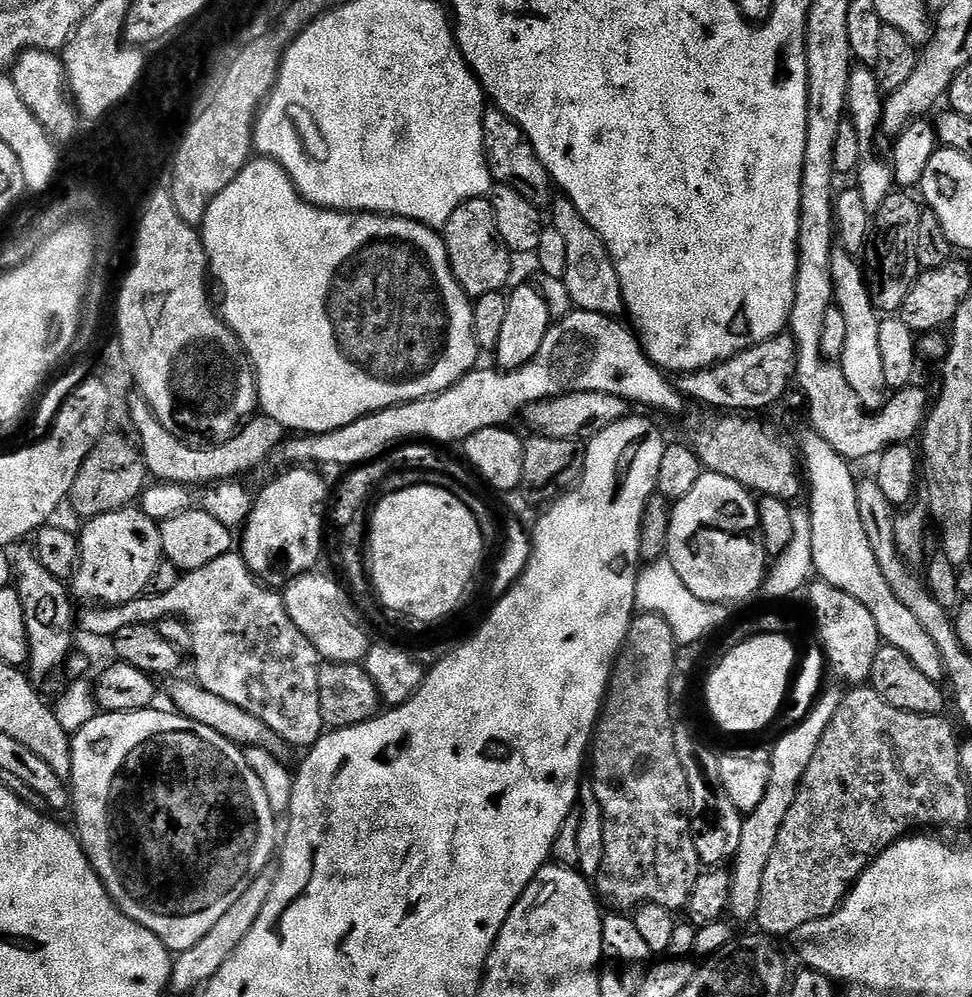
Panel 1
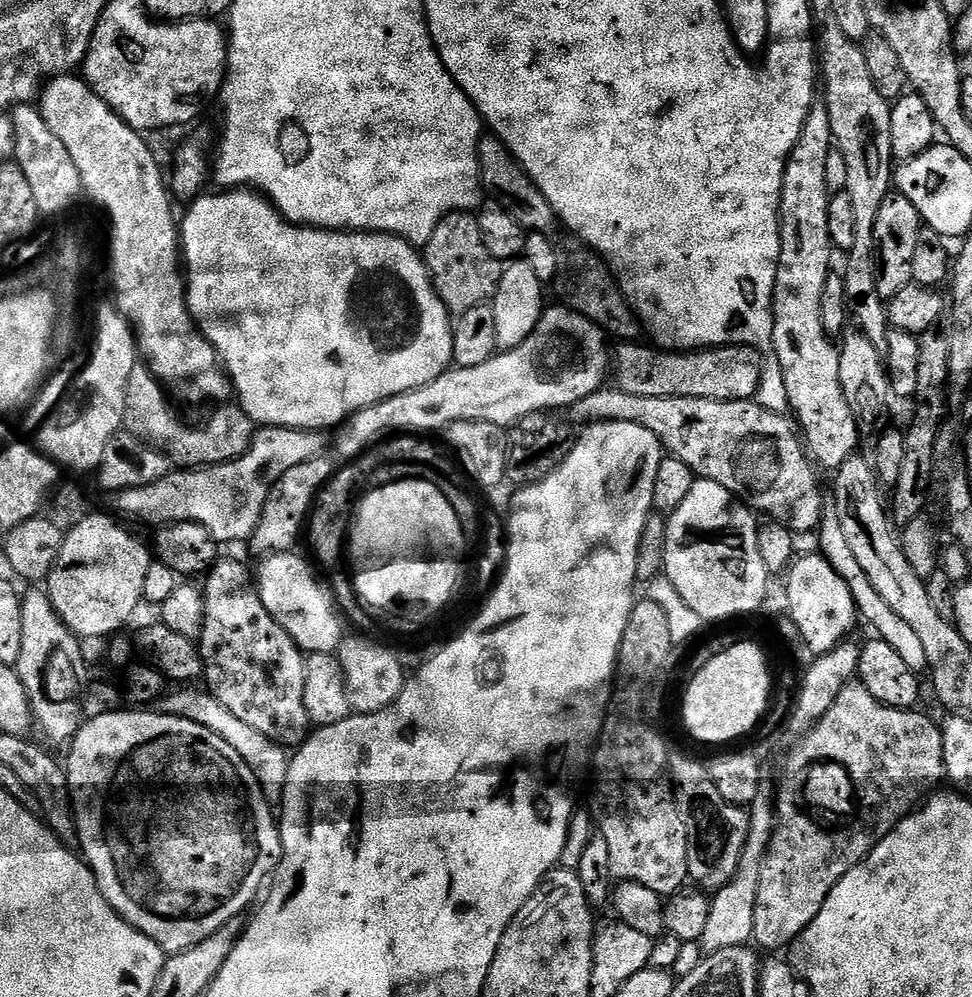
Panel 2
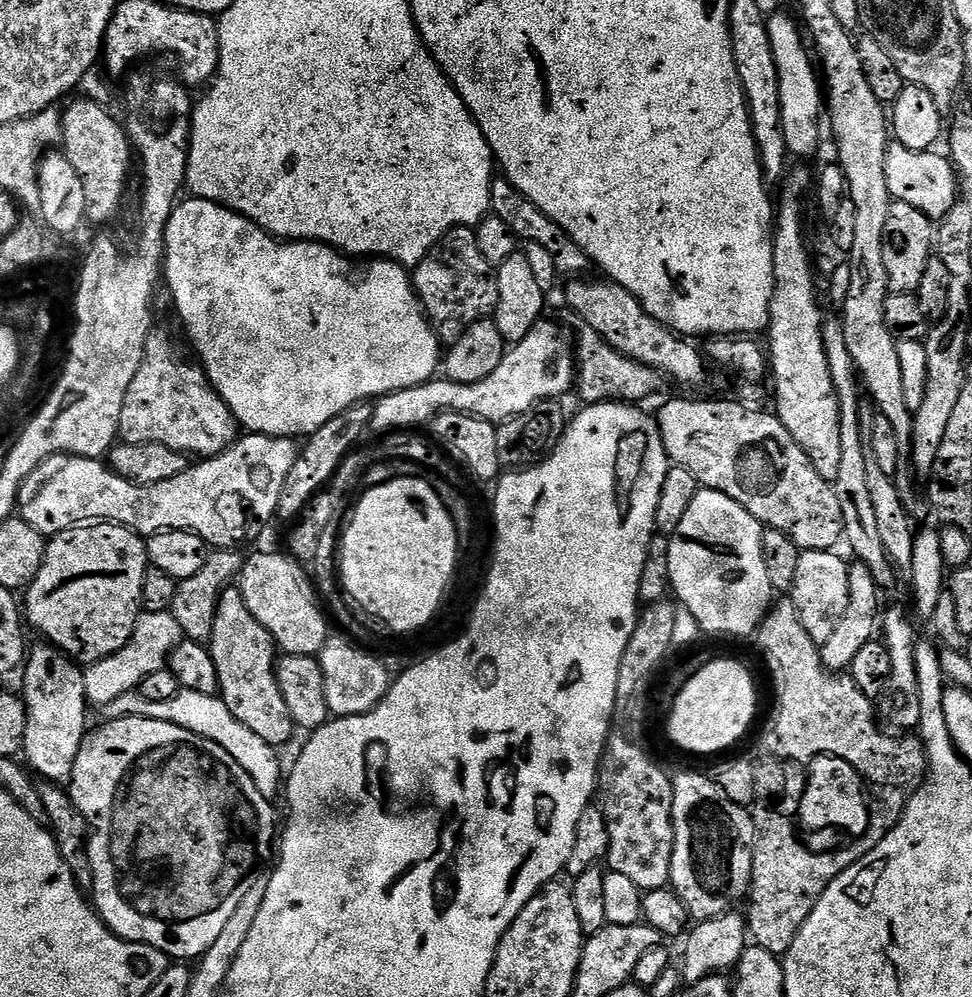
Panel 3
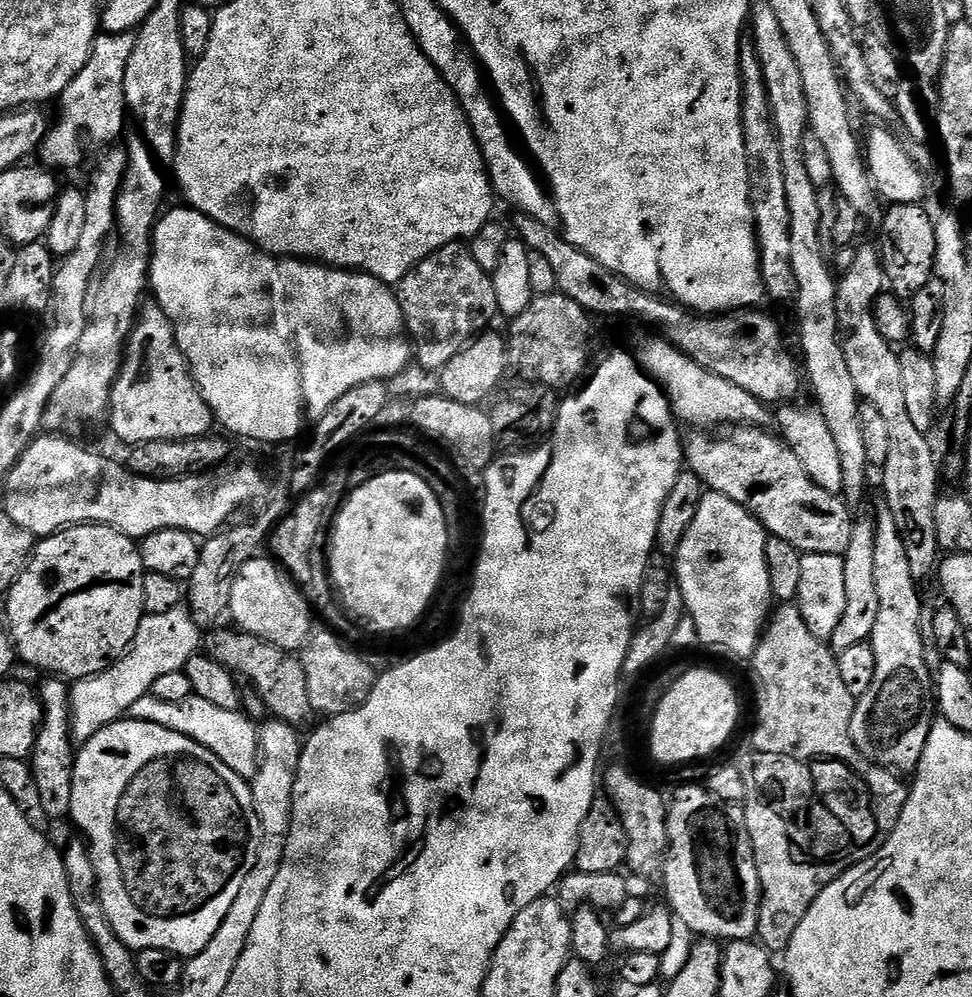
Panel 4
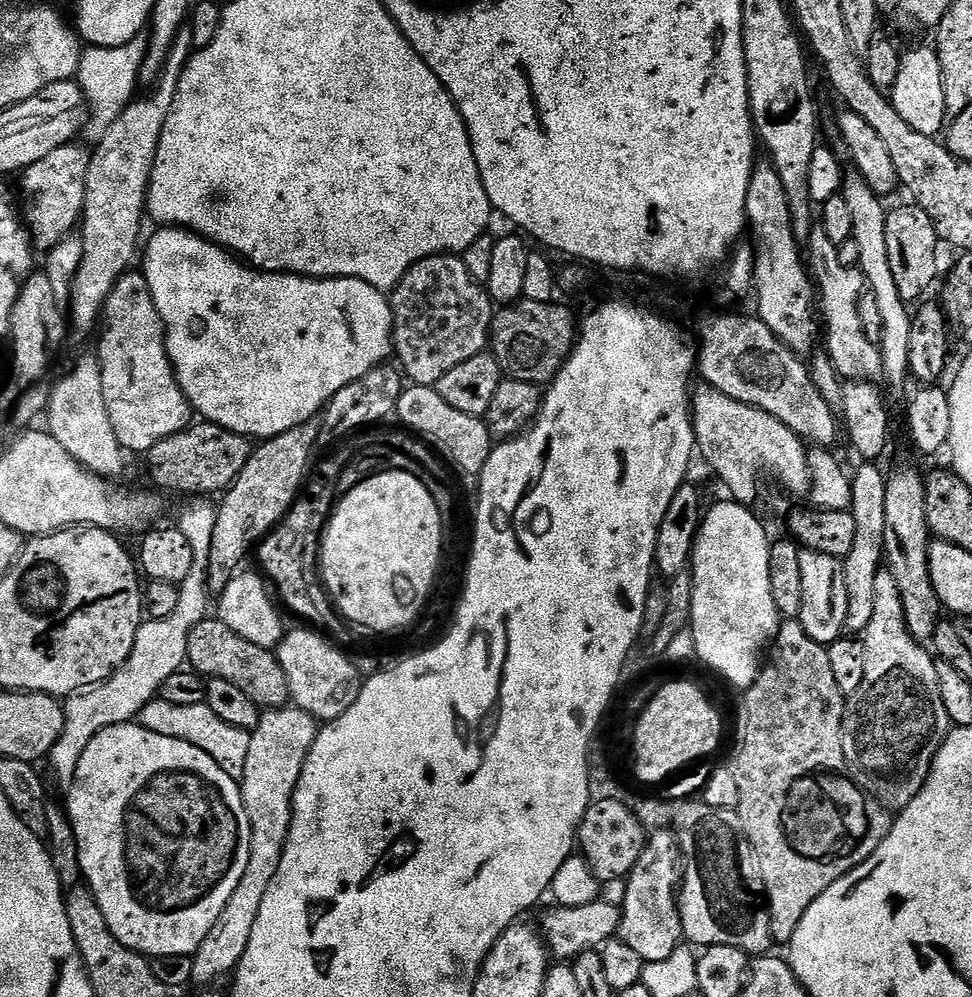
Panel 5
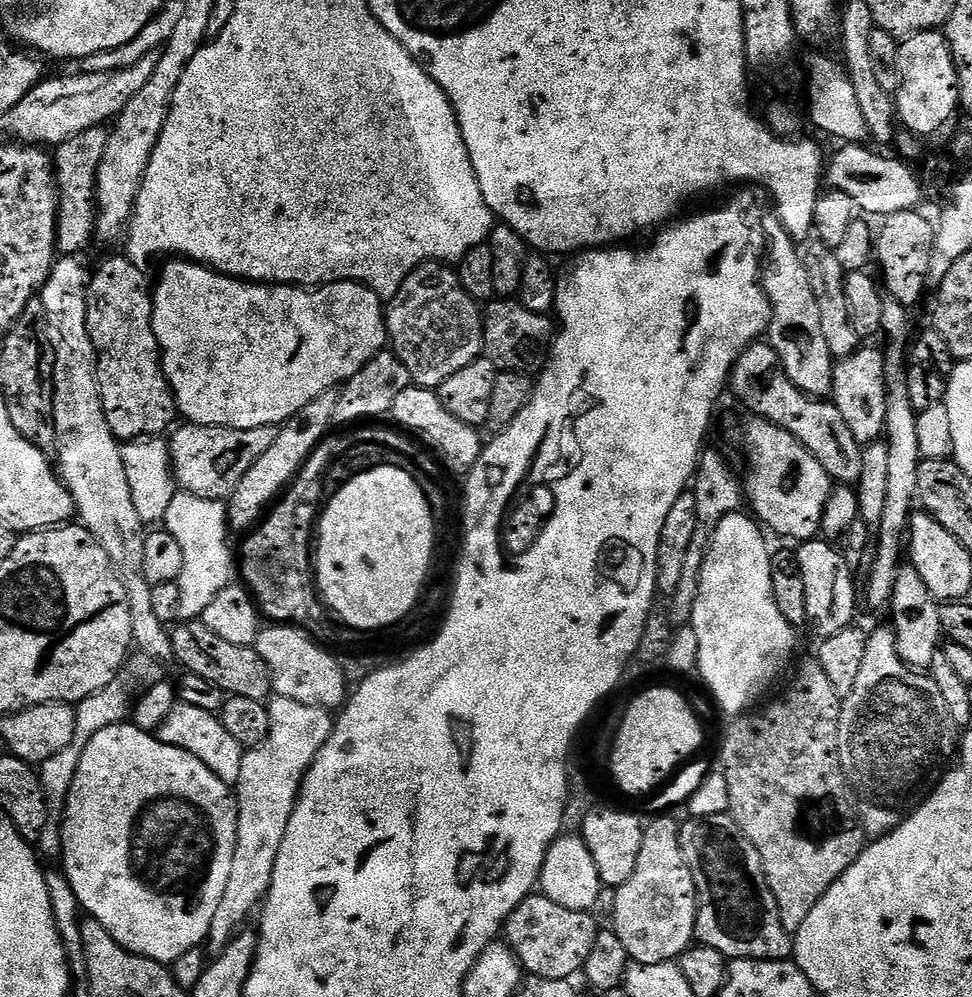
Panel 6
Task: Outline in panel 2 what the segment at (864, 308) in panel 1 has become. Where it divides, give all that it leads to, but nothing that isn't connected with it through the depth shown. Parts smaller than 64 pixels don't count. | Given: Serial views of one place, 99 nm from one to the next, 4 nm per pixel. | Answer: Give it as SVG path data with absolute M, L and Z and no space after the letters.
M861 330L845 331L838 344L836 369L840 379L840 389L856 419L861 437L872 438L887 429L888 407L894 403L892 384L888 380L888 369L881 349Z

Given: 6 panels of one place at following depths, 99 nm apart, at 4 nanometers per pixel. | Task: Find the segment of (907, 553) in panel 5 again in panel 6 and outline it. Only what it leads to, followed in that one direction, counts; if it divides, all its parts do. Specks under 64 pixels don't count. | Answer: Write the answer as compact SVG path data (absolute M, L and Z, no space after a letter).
M911 562L901 563L894 578L894 590L890 601L892 621L890 627L896 634L896 649L898 658L906 662L910 668L917 670L931 669L934 654L941 651L944 627L940 617L941 601L926 590L926 582L922 582L918 570L914 570Z

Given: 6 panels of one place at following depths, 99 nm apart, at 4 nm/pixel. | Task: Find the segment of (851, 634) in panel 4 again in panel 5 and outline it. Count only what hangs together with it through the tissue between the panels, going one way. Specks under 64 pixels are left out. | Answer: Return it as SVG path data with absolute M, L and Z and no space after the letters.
M864 462L857 472L851 473L852 506L854 518L854 546L850 554L842 557L844 573L846 574L846 629L852 634L862 634L866 626L870 626L870 618L874 615L874 585L884 564L884 547L886 546L886 472L876 467L875 463Z

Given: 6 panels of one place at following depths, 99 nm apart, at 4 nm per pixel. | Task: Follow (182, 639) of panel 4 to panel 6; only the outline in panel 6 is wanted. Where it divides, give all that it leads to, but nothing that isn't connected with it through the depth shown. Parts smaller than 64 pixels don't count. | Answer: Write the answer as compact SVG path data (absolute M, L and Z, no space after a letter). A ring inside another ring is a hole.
M177 490L174 498L170 498L170 506L166 509L162 524L177 540L178 546L182 546L184 555L182 574L178 581L182 590L180 611L192 618L203 617L206 606L210 606L220 591L229 587L234 580L234 552L228 549L230 525L227 503L198 498L198 494ZM133 655L106 687L90 694L90 698L75 705L76 725L70 746L66 746L66 750L58 750L58 754L54 754L54 758L46 758L46 762L39 764L38 771L42 790L46 794L48 817L46 818L46 826L42 826L38 848L45 857L47 857L46 855L56 857L61 855L60 827L64 825L64 807L70 794L70 786L74 782L74 774L78 774L78 762L82 762L82 750L86 750L90 738L94 738L94 734L98 734L98 730L106 730L106 726L123 724L133 715L134 701L141 689L145 686L161 683L160 668L161 665L154 662L150 656Z

